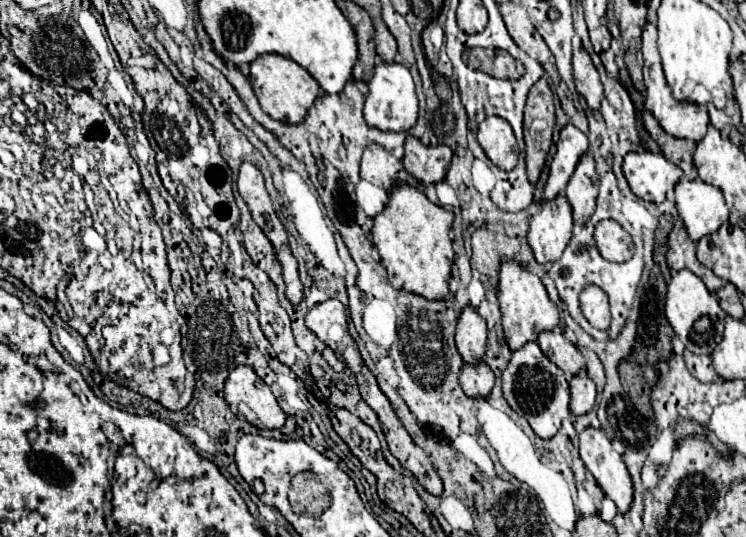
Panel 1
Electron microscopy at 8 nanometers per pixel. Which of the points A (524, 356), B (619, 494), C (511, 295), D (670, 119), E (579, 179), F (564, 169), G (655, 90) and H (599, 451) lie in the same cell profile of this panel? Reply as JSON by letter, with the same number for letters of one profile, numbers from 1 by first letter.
{"A":1,"B":2,"C":3,"D":4,"E":5,"F":6,"G":4,"H":2}

